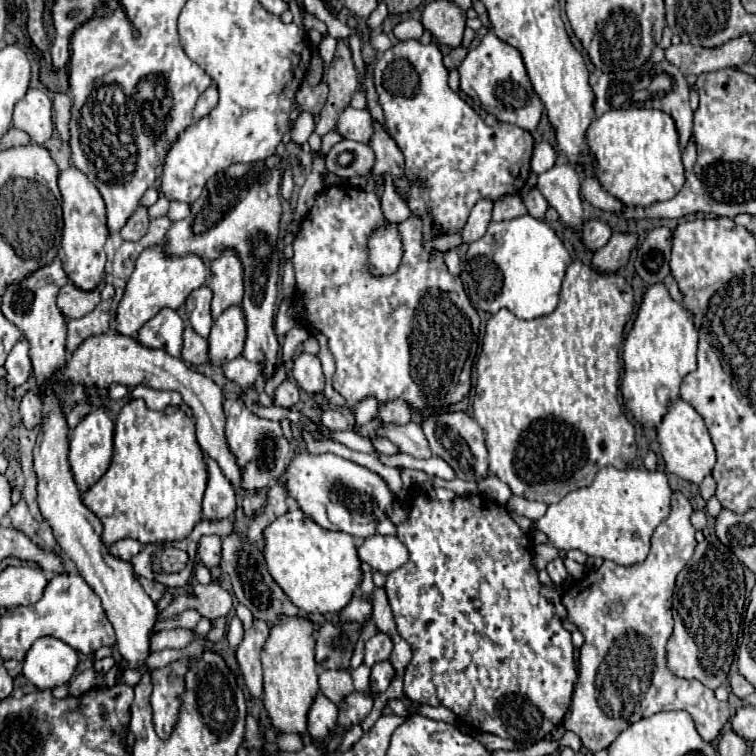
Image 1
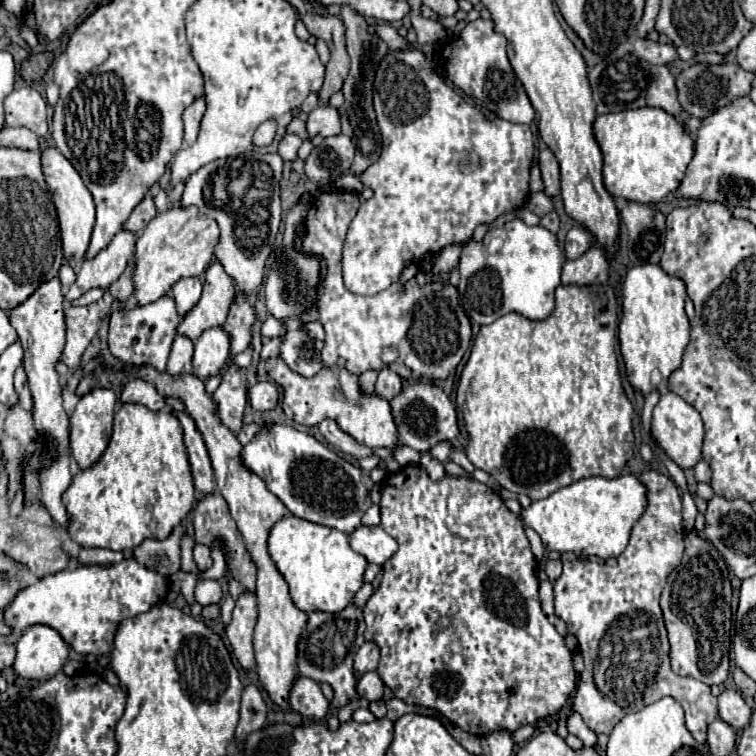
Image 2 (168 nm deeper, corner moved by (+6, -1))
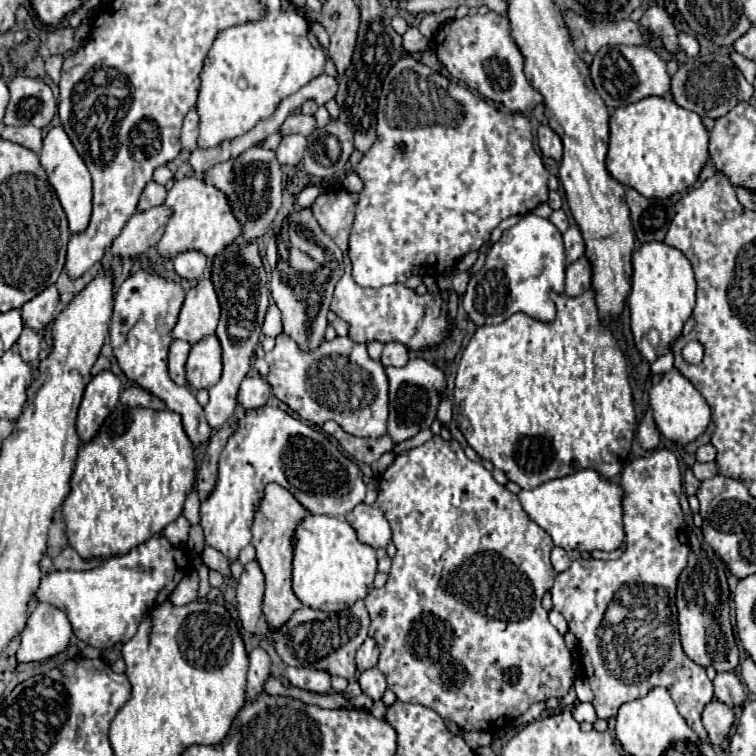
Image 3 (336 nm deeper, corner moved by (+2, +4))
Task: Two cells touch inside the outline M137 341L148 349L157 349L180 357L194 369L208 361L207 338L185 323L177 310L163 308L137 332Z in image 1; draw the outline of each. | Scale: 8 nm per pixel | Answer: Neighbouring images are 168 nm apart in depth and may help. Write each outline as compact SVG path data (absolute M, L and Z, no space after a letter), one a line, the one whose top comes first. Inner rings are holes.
M163 308L137 332L137 341L148 349L157 349L180 357L185 321L177 310Z
M186 323L183 331L183 344L180 358L194 369L208 361L209 346L207 338L201 337Z

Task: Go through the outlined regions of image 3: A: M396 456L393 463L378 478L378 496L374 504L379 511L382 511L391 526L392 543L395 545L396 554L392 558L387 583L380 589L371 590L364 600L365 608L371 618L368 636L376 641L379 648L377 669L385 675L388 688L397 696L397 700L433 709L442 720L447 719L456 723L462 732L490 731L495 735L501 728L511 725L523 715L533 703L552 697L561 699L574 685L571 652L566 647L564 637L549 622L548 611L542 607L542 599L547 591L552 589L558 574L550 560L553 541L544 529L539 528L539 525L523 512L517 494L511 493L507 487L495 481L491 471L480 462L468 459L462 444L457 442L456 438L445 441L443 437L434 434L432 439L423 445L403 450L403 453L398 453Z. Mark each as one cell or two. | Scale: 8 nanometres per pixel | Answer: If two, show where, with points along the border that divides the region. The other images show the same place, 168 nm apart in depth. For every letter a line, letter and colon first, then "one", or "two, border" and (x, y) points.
A: one

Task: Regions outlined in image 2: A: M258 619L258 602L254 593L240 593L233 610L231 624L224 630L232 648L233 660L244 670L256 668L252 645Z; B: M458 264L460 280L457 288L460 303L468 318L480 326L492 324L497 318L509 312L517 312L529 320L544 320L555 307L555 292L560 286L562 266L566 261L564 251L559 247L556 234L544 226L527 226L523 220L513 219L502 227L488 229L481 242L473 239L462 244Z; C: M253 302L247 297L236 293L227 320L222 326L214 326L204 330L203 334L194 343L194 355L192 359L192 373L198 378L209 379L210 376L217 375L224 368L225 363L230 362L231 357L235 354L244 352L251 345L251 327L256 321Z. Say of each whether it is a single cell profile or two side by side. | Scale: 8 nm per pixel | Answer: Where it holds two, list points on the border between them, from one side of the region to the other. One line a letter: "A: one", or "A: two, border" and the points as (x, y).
A: one
B: one
C: two, border (223, 325), (222, 327), (230, 335), (230, 357)

